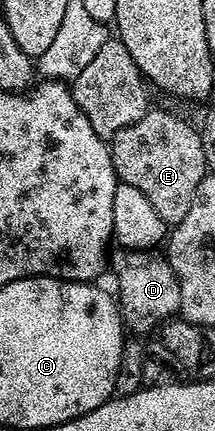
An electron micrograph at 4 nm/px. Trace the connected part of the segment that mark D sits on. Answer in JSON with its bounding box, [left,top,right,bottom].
[110,249,180,337]

